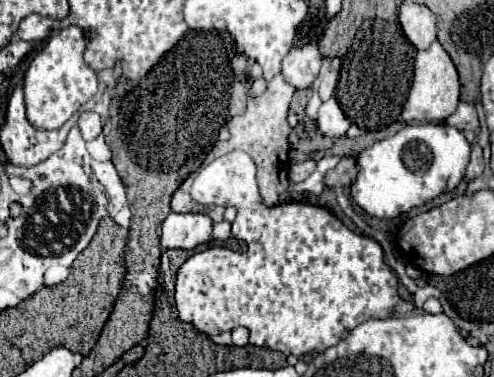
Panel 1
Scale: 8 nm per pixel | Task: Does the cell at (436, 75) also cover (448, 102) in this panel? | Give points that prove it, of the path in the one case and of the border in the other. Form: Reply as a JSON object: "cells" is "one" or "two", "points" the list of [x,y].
{"cells":"one","points":[[441,88]]}

